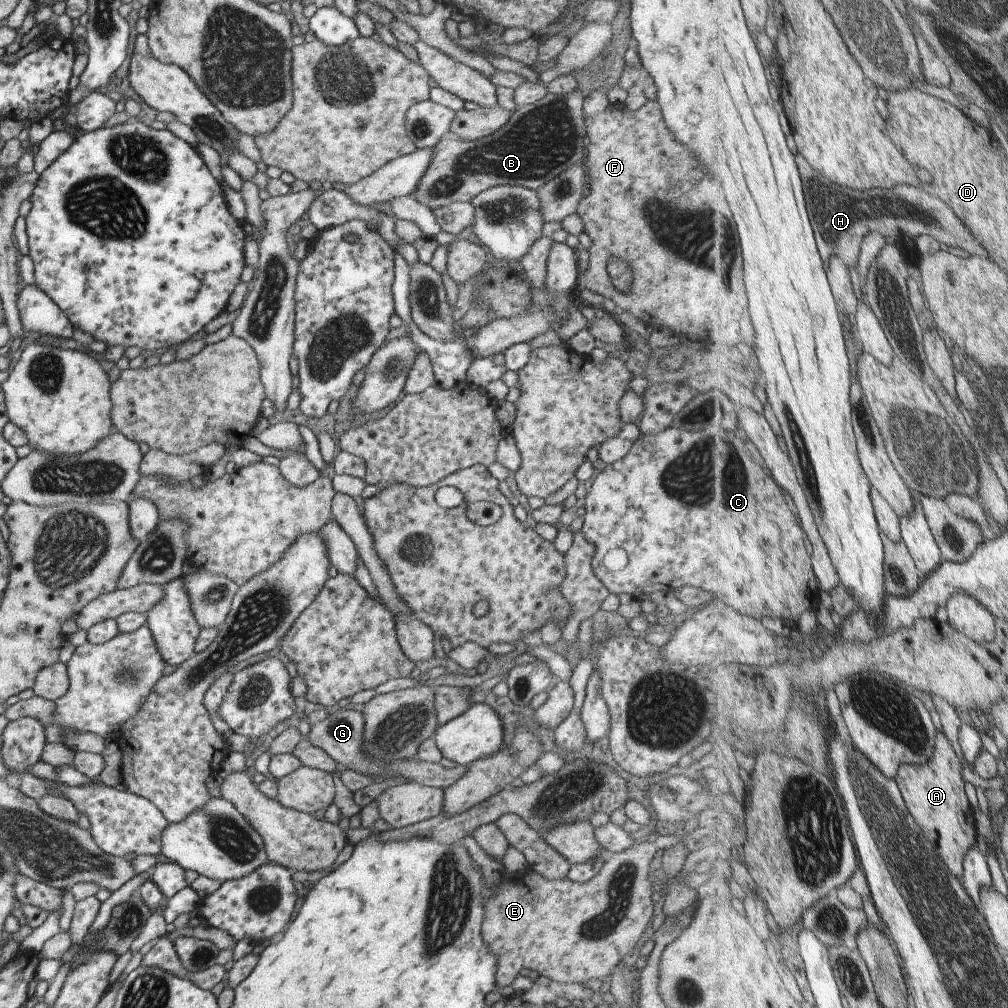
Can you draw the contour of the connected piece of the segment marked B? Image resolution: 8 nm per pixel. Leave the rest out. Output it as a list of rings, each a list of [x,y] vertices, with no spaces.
[[[578,87],[565,96],[547,93],[533,104],[516,107],[506,124],[495,130],[493,134],[476,138],[473,142],[463,142],[449,132],[434,147],[431,147],[433,158],[409,198],[423,204],[427,210],[435,210],[451,202],[470,201],[480,192],[495,185],[519,185],[529,190],[539,190],[539,186],[559,176],[569,167],[582,164],[583,149],[586,148],[583,144],[585,119],[581,111],[582,100]]]

